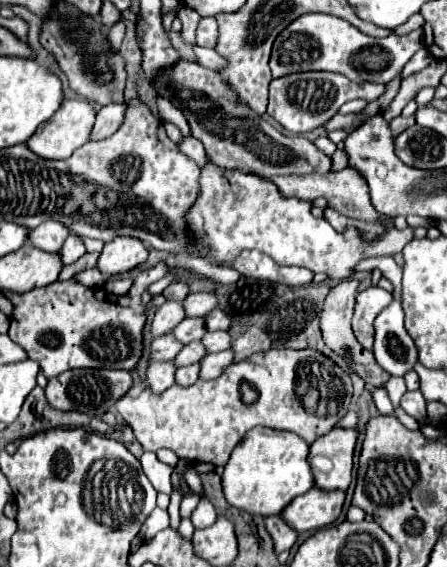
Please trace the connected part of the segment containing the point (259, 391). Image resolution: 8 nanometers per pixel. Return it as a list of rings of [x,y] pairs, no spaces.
[[[271,348],[231,364],[215,380],[197,380],[191,386],[173,384],[161,394],[145,388],[137,398],[123,398],[117,410],[133,428],[143,450],[167,448],[189,462],[225,466],[231,450],[255,426],[295,432],[313,444],[341,422],[351,398],[349,374],[321,352]]]

